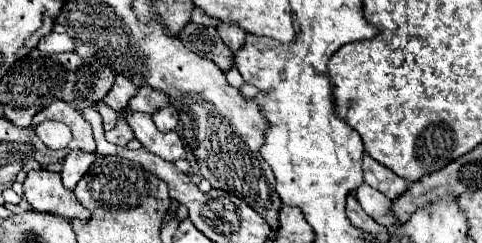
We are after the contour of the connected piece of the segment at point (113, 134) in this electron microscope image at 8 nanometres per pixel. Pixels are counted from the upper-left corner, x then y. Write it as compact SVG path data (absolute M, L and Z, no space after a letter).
M127 109L119 111L119 119L117 119L115 129L105 133L105 137L107 137L107 141L111 141L115 145L127 145L127 141L133 139L133 129L127 123Z

